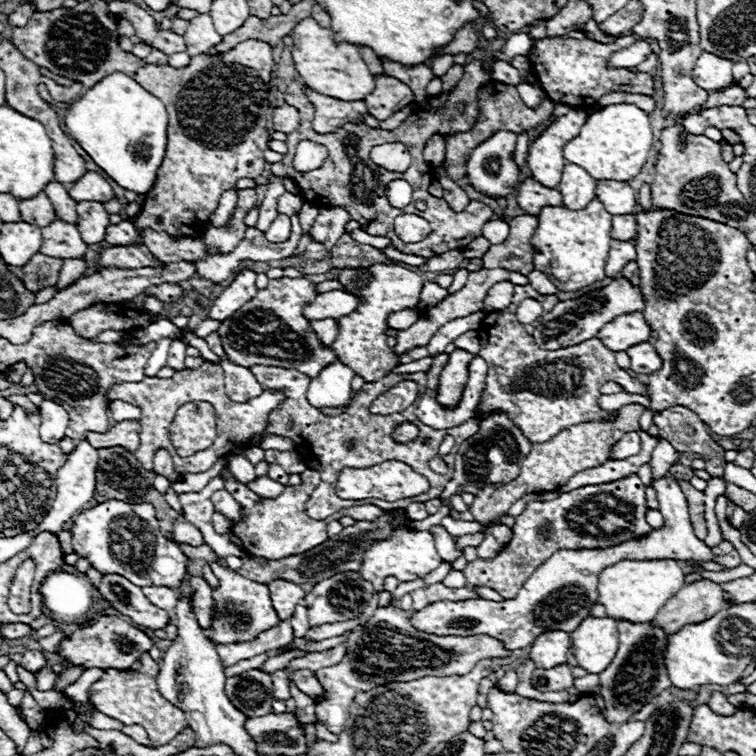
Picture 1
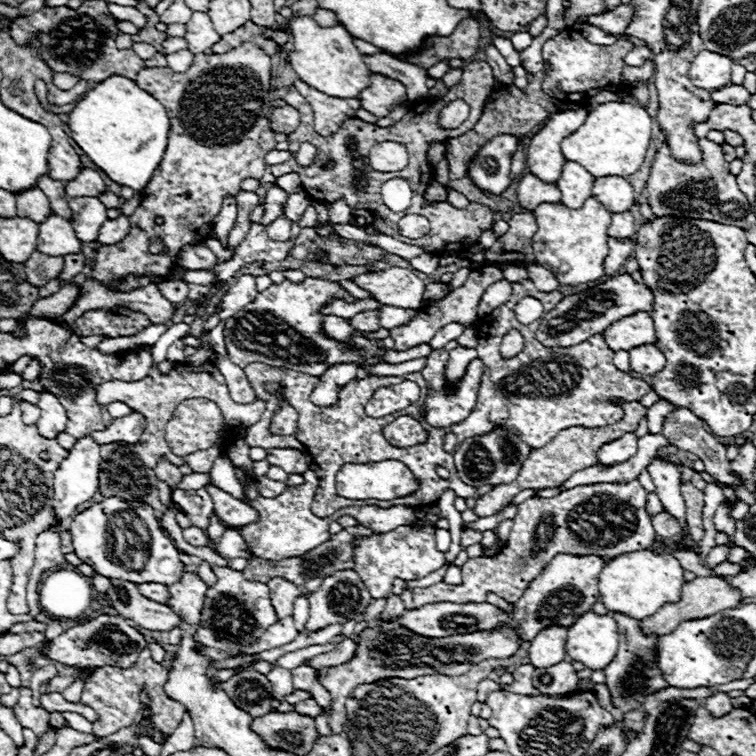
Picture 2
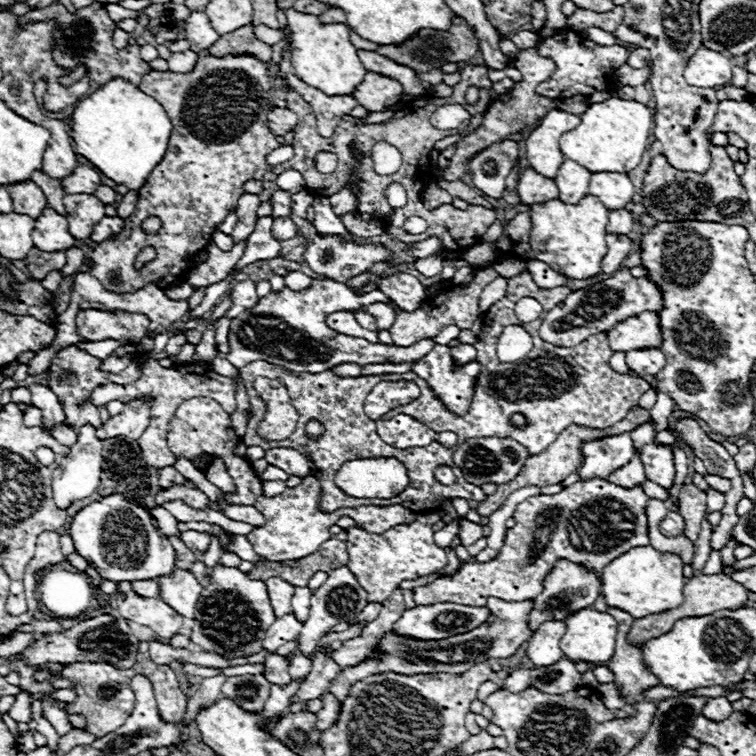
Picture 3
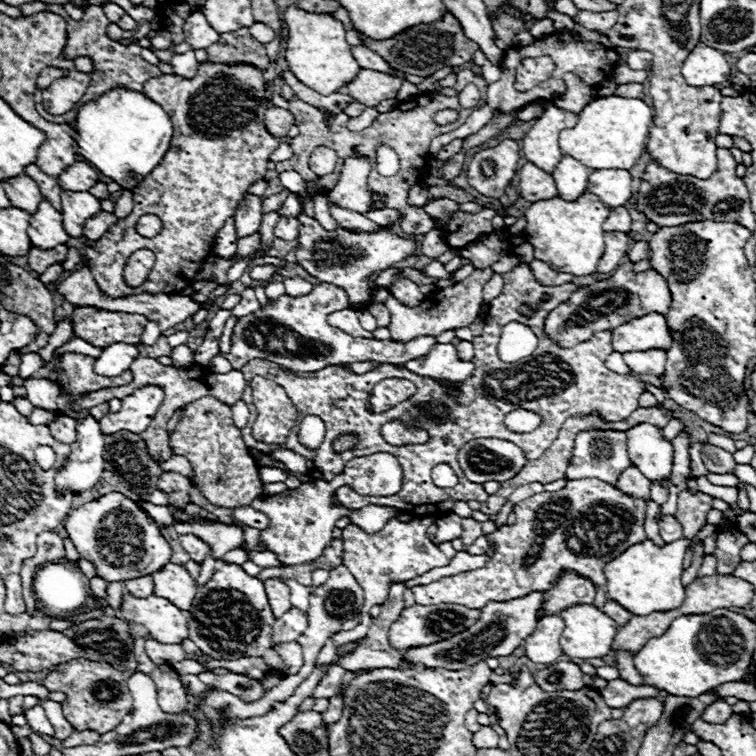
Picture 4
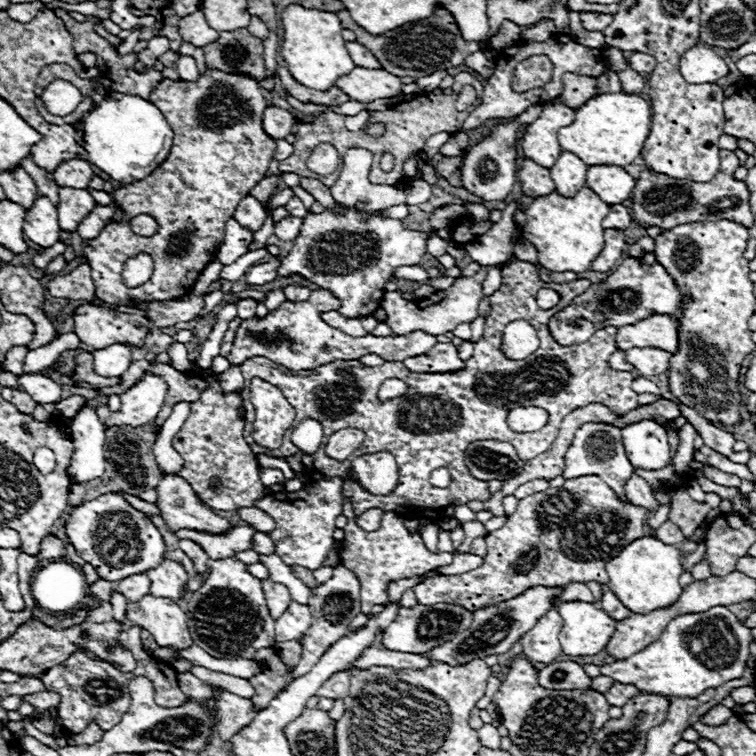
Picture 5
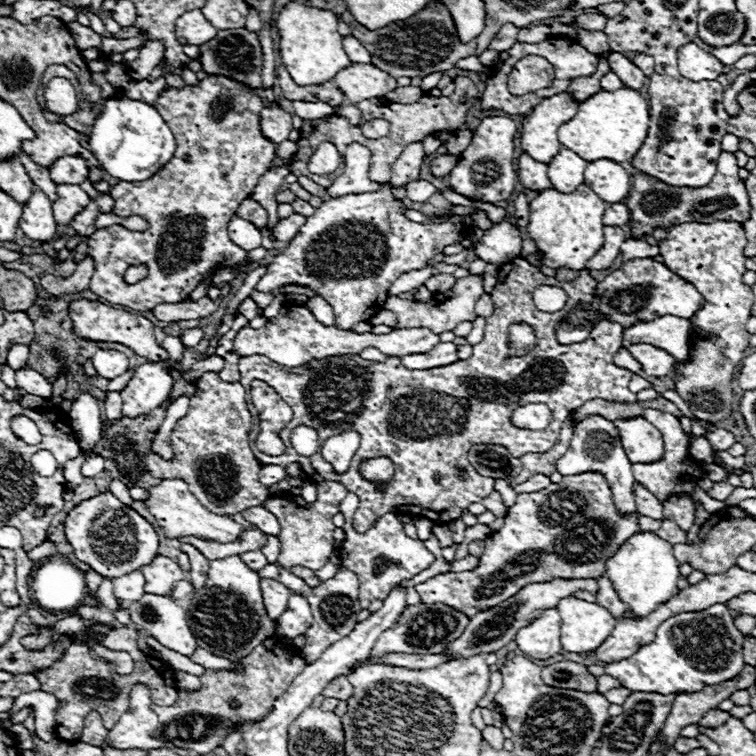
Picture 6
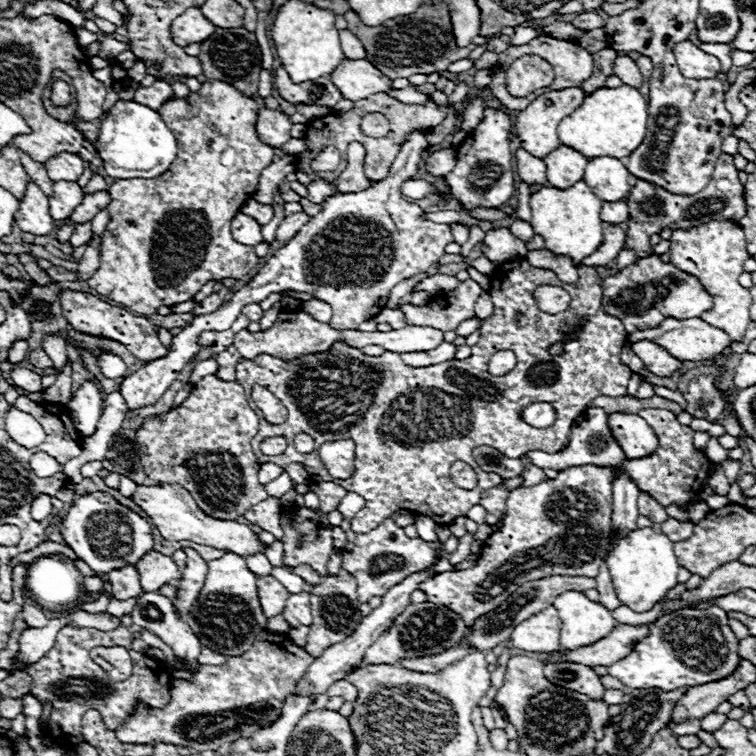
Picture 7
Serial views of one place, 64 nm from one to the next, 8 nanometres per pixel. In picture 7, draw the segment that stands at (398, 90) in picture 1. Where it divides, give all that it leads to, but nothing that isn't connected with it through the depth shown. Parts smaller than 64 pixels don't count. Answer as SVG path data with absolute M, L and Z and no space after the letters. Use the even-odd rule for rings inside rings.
M348 60L330 74L332 82L340 90L340 94L352 102L364 100L376 92L388 92L392 88L392 80L384 78L380 70L376 70L368 60Z

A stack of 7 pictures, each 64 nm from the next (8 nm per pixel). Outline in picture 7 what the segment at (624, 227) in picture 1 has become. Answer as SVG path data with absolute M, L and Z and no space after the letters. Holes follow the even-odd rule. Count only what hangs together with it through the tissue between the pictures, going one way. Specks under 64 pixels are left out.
M624 200L618 202L604 202L600 218L610 224L622 224L628 220L628 206Z

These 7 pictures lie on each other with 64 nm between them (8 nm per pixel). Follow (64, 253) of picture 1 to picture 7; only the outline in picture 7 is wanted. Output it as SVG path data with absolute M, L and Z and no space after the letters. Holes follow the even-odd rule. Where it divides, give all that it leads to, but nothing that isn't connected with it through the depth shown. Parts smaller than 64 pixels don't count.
M28 182L28 188L24 192L24 198L20 200L18 212L14 214L14 222L20 230L44 236L52 230L52 216L48 212L48 196L40 190L36 182Z

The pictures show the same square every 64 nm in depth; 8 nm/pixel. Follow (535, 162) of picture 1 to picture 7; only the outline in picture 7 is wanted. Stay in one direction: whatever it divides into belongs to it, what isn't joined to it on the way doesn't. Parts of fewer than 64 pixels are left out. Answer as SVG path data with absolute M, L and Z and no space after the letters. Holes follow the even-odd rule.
M566 88L566 90L554 90L554 92L546 92L542 96L538 96L534 102L530 102L524 110L516 112L516 120L514 120L514 130L516 136L520 138L520 144L524 150L532 152L532 156L540 156L544 158L548 152L552 152L552 148L560 146L556 128L560 124L560 120L572 112L572 108L578 108L584 100L584 90L582 88Z

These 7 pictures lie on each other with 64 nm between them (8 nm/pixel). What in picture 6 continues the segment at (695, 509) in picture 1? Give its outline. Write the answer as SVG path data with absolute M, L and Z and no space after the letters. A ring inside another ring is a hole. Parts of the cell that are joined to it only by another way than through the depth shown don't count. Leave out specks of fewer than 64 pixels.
M722 480L722 482L714 482L714 486L708 490L708 494L716 500L726 500L732 494L732 490L734 490L734 486L728 480ZM674 496L674 500L668 500L664 504L664 518L674 520L682 530L690 530L694 524L694 502L690 496Z

